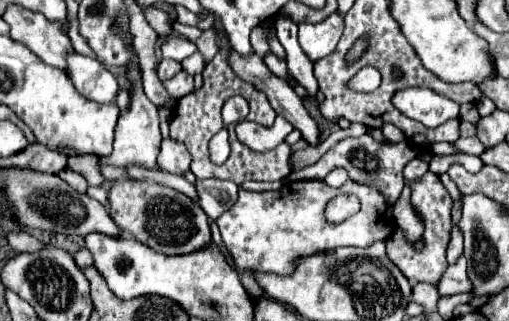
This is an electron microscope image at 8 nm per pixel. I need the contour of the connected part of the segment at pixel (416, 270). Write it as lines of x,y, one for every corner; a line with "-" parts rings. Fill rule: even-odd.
427,172
421,180
415,180
411,186
413,194
411,194
411,204
413,208
423,216
423,242
425,248
421,252
417,252
413,248
413,244
409,244
401,232
401,228
397,228
391,238
387,240
387,256
391,258
393,264
399,266
399,270
413,282
429,282
429,284
437,284
439,278
443,276
443,272
447,270
447,260
445,260
445,252
447,252
447,244
451,240
451,208
453,208
453,198
449,196
449,192
445,190
445,186
441,184
439,176
435,176
433,172

